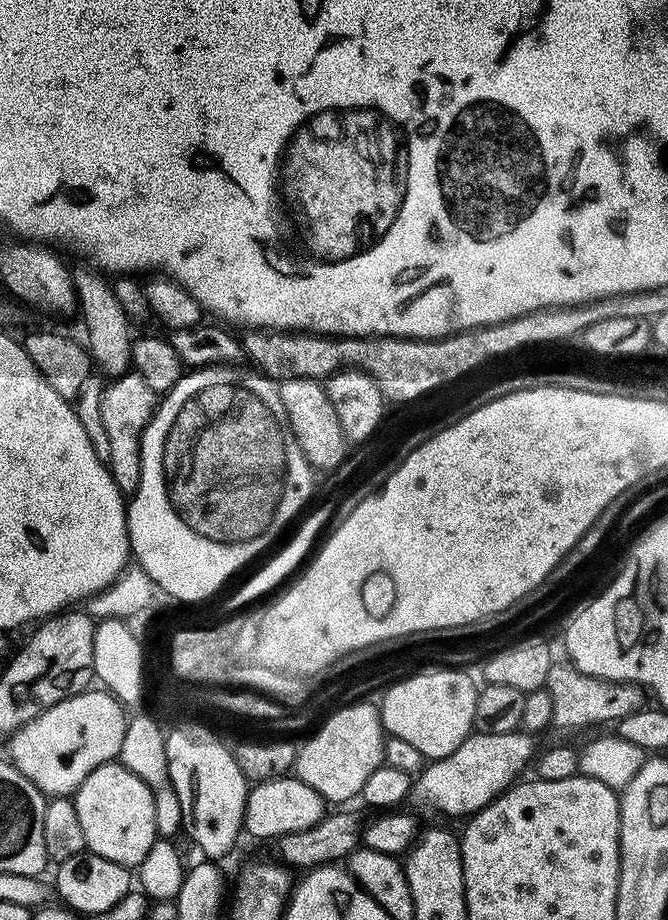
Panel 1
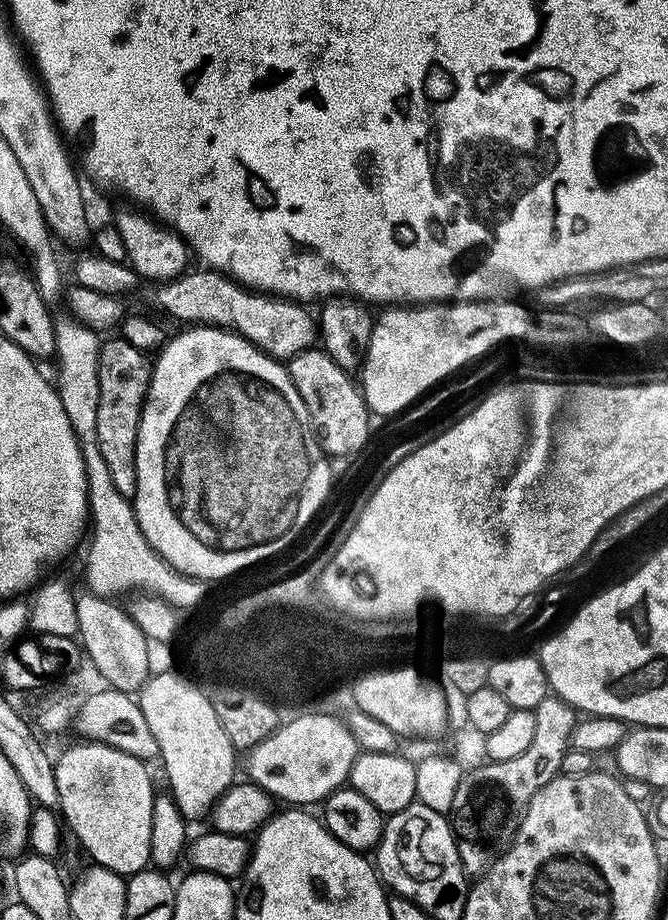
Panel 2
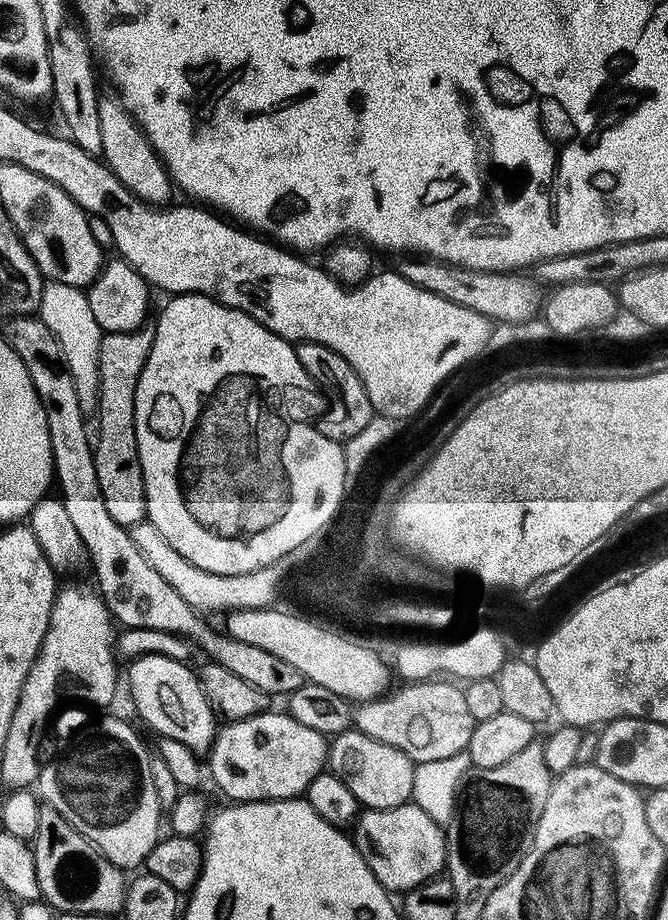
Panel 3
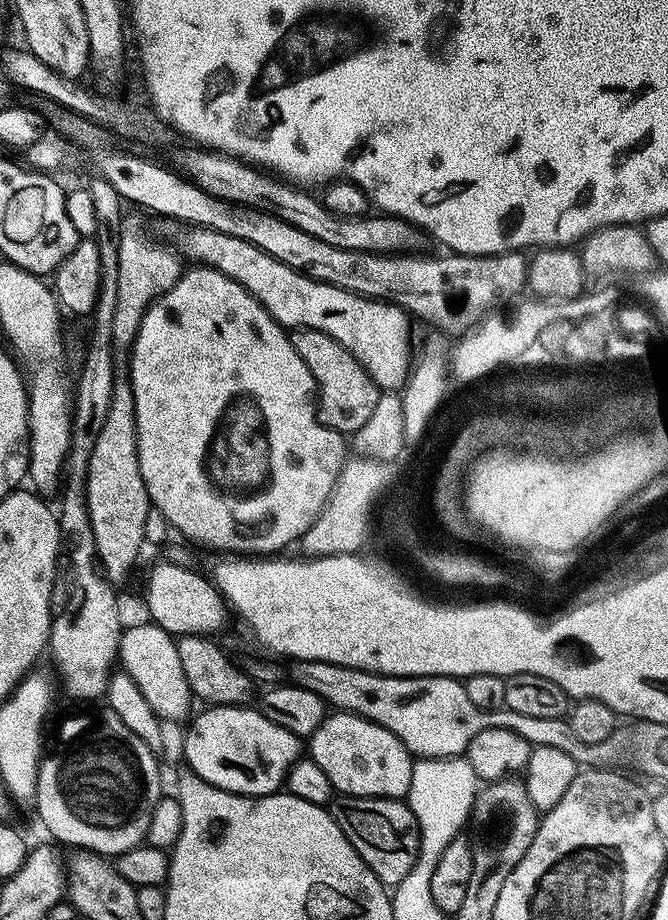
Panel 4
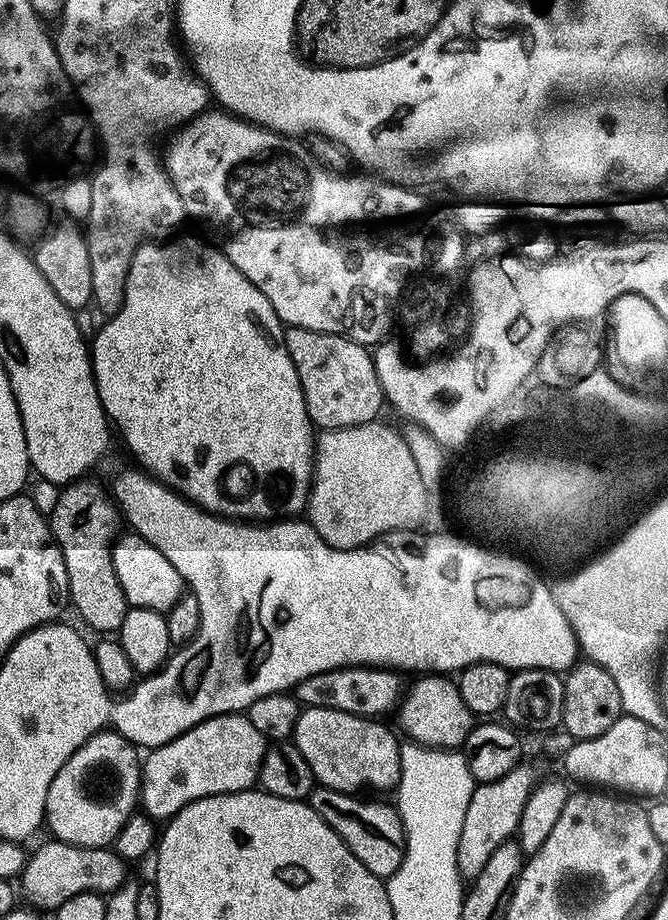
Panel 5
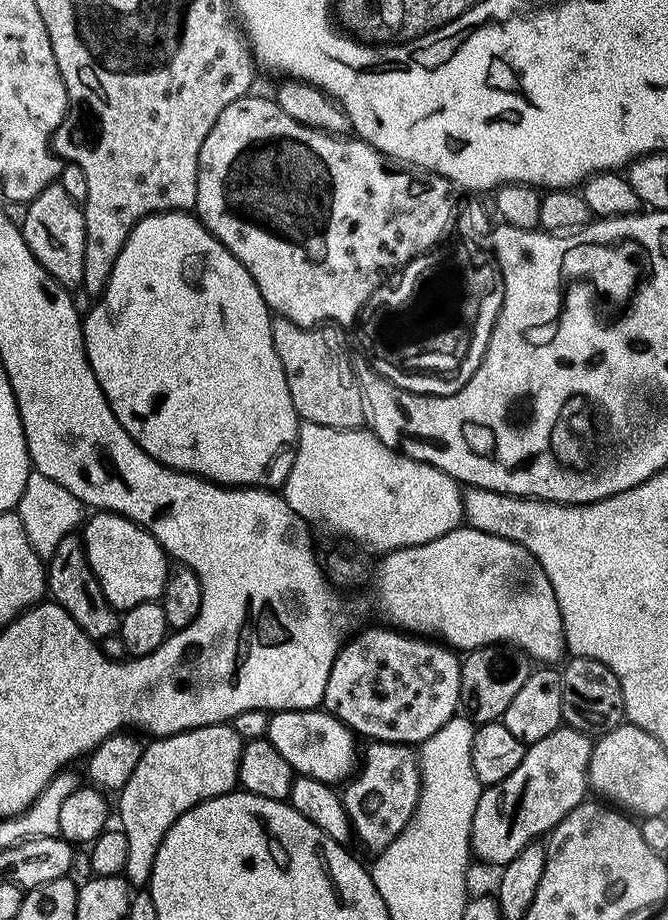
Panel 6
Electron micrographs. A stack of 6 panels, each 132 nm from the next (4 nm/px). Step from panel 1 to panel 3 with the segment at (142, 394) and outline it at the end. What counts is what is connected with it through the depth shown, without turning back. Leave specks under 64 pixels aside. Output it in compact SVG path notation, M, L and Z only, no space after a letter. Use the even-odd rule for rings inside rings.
M152 326L135 328L132 332L104 332L98 346L100 397L94 413L98 486L102 490L102 502L106 502L106 510L110 510L110 518L129 530L136 524L145 523L148 515L136 437L136 391L155 337L156 330Z

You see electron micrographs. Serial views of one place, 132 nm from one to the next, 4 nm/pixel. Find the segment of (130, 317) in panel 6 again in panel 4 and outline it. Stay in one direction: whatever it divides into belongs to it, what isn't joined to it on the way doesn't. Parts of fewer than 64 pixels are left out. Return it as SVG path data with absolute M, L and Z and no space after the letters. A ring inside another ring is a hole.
M192 266L192 269L185 271L181 275L180 281L156 300L146 310L146 318L142 318L142 326L138 330L138 338L132 343L130 349L130 375L132 378L132 389L134 390L134 402L136 403L136 433L138 434L138 462L142 470L142 482L146 482L148 497L152 499L153 509L158 513L161 512L182 535L185 541L193 540L196 544L205 544L208 548L217 548L220 554L276 554L279 548L284 548L288 543L299 541L304 531L316 521L316 515L324 509L324 503L328 501L328 495L331 494L332 488L336 485L336 480L340 476L340 469L344 467L346 453L344 453L345 437L332 428L325 428L320 422L318 415L318 393L316 391L316 379L310 374L306 362L298 358L298 350L294 350L289 333L281 325L277 324L271 314L264 309L259 302L250 295L245 288L238 282L234 282L226 274L222 274L216 268L207 266Z

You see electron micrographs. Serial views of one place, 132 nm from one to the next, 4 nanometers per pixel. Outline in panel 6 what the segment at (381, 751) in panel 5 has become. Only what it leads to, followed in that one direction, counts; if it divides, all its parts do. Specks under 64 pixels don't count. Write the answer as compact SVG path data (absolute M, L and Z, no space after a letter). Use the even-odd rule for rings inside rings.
M323 710L275 713L268 721L266 738L275 746L278 754L282 754L286 762L290 762L293 773L309 776L329 786L339 785L339 780L347 781L358 764L357 737L352 729L347 728L338 717Z

